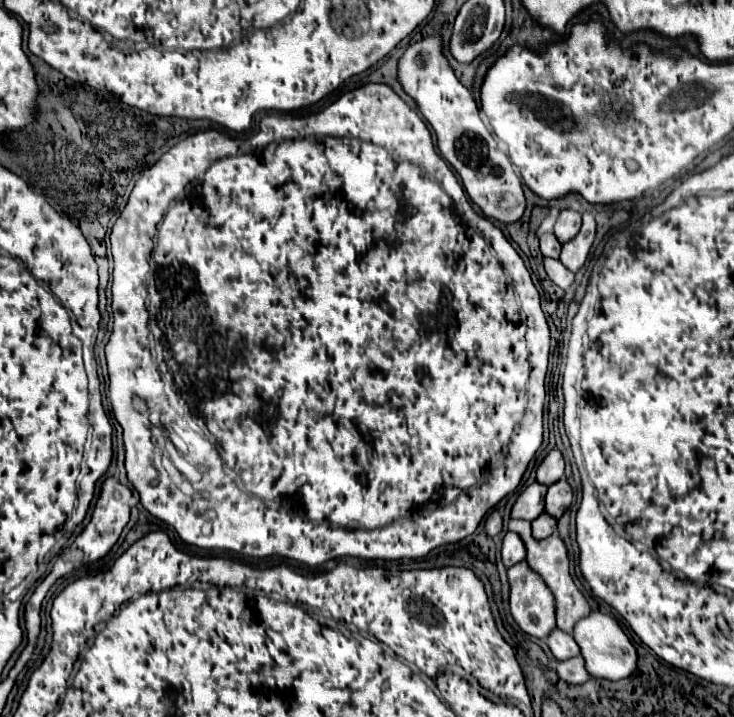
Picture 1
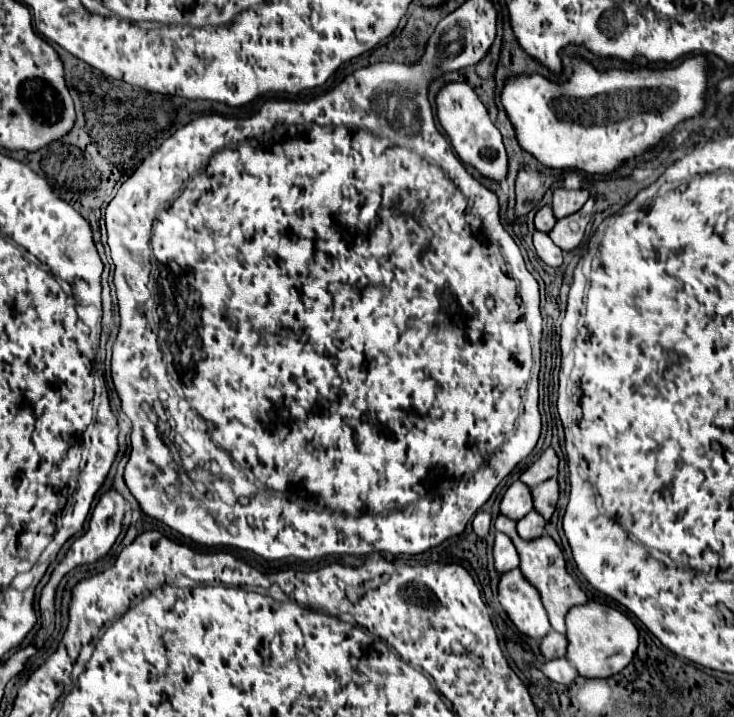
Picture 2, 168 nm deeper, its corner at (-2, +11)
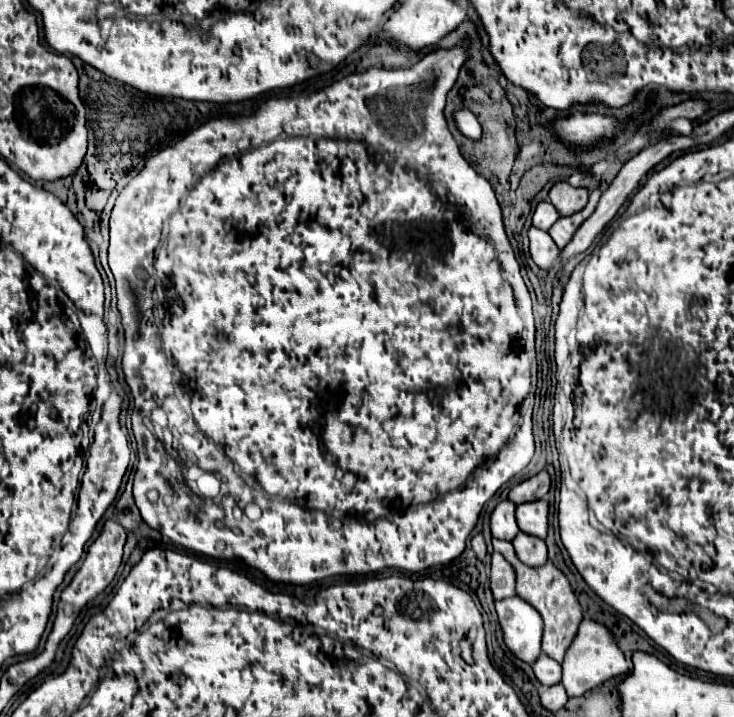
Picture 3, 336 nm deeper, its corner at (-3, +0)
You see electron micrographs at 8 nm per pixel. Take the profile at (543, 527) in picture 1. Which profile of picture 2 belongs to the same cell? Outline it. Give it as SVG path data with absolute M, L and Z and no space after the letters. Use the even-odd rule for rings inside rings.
M530 512L522 520L518 520L518 534L526 540L532 540L544 534L544 526L546 526L546 520L538 516L538 512Z

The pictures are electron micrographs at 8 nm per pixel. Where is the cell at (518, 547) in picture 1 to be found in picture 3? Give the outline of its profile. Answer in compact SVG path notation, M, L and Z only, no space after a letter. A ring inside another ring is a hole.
M493 553L491 559L491 593L495 601L515 595L515 571L497 553Z

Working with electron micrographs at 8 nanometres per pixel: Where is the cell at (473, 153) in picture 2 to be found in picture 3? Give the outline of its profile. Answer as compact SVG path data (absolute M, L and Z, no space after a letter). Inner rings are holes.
M459 109L455 111L455 121L457 121L457 127L459 131L467 137L467 139L479 139L481 135L481 125L477 121L477 117L469 111L469 109Z

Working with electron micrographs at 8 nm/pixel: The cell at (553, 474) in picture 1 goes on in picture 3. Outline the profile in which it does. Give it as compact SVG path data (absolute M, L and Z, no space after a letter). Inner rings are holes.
M541 471L537 473L535 477L515 485L511 491L509 491L509 499L515 503L515 505L521 505L521 503L529 503L529 501L537 501L537 499L543 499L547 493L549 493L549 487L551 487L551 479L549 479L549 473L547 471Z

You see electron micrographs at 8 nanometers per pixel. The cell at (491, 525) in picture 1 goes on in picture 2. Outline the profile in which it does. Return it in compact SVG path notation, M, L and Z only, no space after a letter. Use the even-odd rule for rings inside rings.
M484 510L478 512L476 518L474 518L474 522L472 522L472 526L474 526L474 532L480 538L484 538L490 532L490 526L492 526L492 514L490 512L484 512Z

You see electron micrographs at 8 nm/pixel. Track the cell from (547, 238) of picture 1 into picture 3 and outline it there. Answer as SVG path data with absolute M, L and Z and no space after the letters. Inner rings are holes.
M541 201L541 203L537 203L535 213L533 213L533 225L535 225L535 227L547 231L557 219L559 219L559 213L557 213L555 207L551 205L551 201Z

